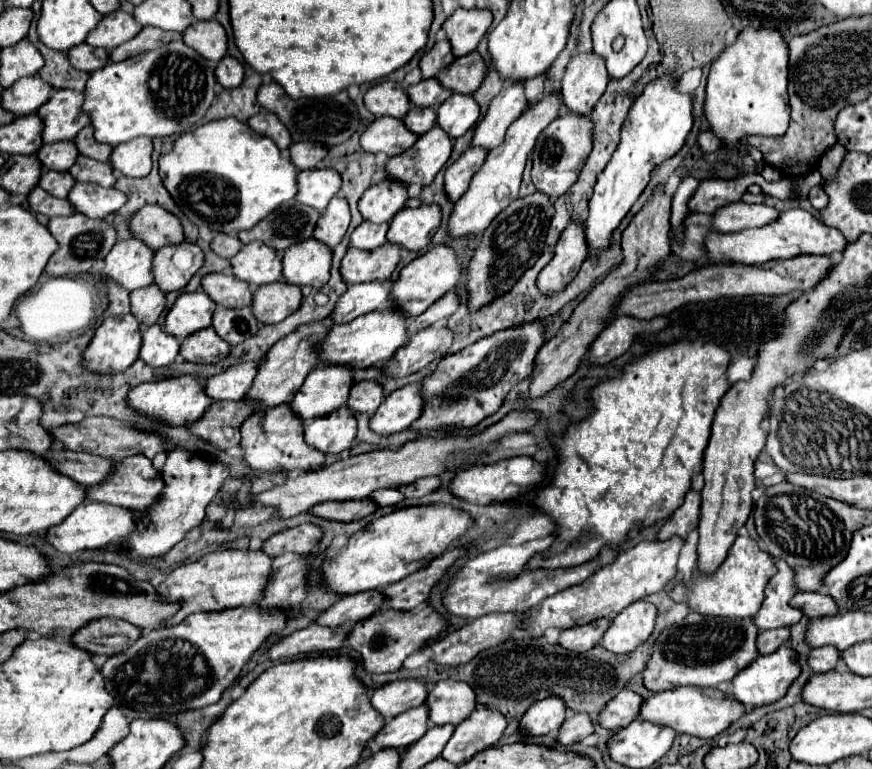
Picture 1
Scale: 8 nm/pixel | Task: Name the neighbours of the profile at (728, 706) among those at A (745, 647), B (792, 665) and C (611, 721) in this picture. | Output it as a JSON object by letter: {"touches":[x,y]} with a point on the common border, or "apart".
{"A":{"touches":[687,685]},"B":{"touches":[736,700]},"C":{"touches":[640,708]}}

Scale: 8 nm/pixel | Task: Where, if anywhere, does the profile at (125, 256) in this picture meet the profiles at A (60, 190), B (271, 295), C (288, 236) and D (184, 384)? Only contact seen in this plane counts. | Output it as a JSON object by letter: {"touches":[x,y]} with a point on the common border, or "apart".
{"A":"apart","B":"apart","C":"apart","D":"apart"}

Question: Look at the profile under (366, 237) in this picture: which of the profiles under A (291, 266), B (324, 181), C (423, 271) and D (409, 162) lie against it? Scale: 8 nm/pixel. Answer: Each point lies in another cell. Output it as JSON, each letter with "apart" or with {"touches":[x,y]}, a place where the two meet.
{"A":"apart","B":"apart","C":"apart","D":"apart"}

